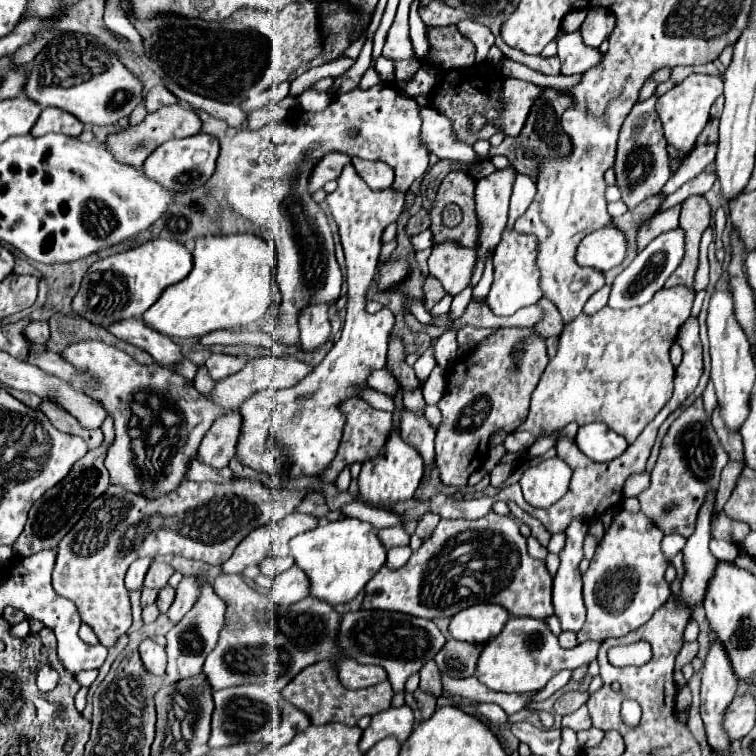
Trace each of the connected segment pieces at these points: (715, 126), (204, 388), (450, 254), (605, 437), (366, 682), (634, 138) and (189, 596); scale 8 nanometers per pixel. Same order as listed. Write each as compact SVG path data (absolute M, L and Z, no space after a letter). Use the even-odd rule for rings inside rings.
M711 118L711 122L707 124L707 128L703 130L703 134L699 136L697 144L705 144L705 142L718 142L719 118Z
M201 366L197 370L197 378L195 378L195 388L199 392L203 392L203 396L211 396L211 388L213 388L213 382L207 378L207 372L205 372L205 366Z
M453 242L433 246L433 252L429 256L429 274L443 284L445 292L459 294L463 288L467 288L473 268L475 268L475 250L459 250Z
M601 422L585 424L575 436L579 450L593 462L609 462L627 450L627 440Z
M341 660L339 680L345 682L345 688L367 688L387 680L387 672L383 672L383 668L357 664L355 660Z
M651 96L645 102L637 102L629 116L625 118L619 140L617 140L617 156L615 156L615 178L617 188L621 190L621 200L631 208L635 208L639 202L643 202L649 196L655 196L661 192L665 182L669 180L669 154L667 144L663 138L661 120L655 112L655 100L657 96Z
M185 576L181 580L181 584L177 586L177 594L175 594L175 600L173 600L171 608L167 610L167 618L169 618L171 624L179 622L189 612L189 608L195 604L197 594L199 594L197 580L191 578L191 576Z

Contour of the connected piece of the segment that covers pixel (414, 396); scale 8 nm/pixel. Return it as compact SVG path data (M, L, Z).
M403 390L403 404L405 408L409 408L411 412L425 412L425 400L423 400L423 394L421 392L405 392Z

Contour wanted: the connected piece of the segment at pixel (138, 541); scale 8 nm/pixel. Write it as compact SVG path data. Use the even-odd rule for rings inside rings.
M235 478L231 484L207 484L207 482L199 484L199 482L193 482L193 480L183 480L183 482L179 484L179 488L175 488L175 492L169 492L167 496L159 496L159 498L155 498L155 500L147 500L147 496L139 496L139 494L135 494L135 492L127 492L125 486L111 484L103 496L95 498L95 500L89 504L89 508L87 508L87 510L83 512L83 516L79 518L79 522L77 522L77 524L65 534L65 538L59 542L59 546L57 546L57 564L55 564L55 570L53 570L53 588L55 588L55 592L57 592L59 596L71 600L71 602L77 606L79 616L81 616L81 622L85 622L85 624L89 624L89 626L93 628L93 632L97 634L97 638L99 638L99 642L101 642L103 646L113 646L113 644L117 642L117 638L119 638L121 634L125 634L125 632L129 630L129 626L131 626L131 602L129 602L127 586L123 584L123 576L125 576L127 568L129 568L137 558L141 558L141 556L157 558L157 556L161 556L161 554L179 554L179 556L185 556L185 558L195 558L195 560L203 560L203 562L213 564L213 566L221 566L223 562L227 562L227 560L231 558L233 550L239 546L239 542L241 542L247 534L251 534L255 528L259 528L259 526L263 526L263 524L269 524L269 522L273 520L273 516L275 516L275 520L281 520L281 518L293 514L295 508L303 502L303 498L307 498L307 496L313 494L313 492L315 492L315 488L297 488L297 490L267 488L267 486L261 484L259 480L249 480L249 478Z

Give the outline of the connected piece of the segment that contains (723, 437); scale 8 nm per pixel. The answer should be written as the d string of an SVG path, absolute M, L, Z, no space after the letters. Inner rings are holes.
M719 408L713 412L713 428L715 428L715 434L719 436L719 442L723 444L725 452L729 454L729 460L731 462L741 462L743 460L743 444L741 444L741 436L739 434L733 434L725 428L723 420L719 418Z

